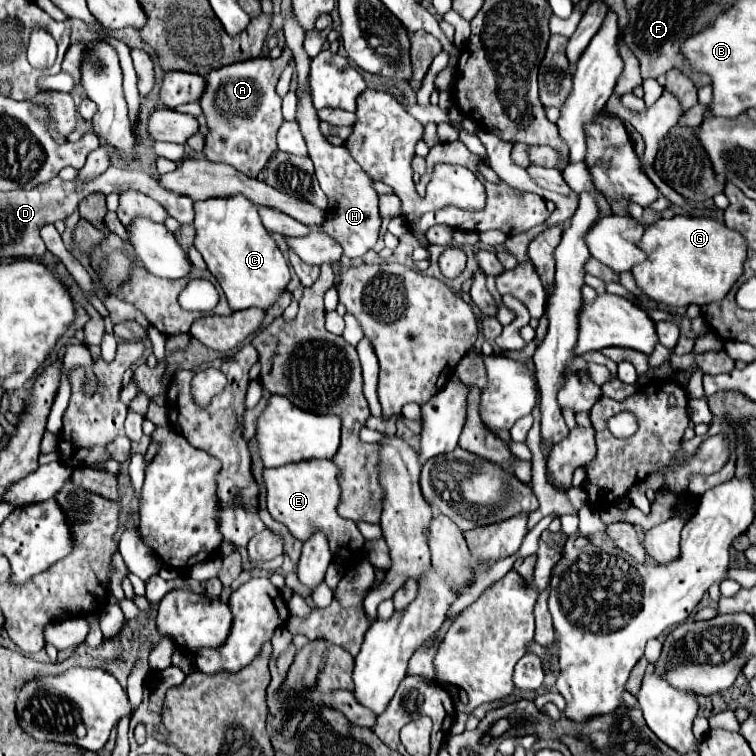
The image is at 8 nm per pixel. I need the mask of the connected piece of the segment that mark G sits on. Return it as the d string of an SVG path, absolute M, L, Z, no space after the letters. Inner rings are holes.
M673 216L645 226L643 238L637 246L647 258L631 272L643 294L669 308L689 304L709 304L721 300L735 280L743 274L745 240L737 232L729 232L715 218L689 218Z

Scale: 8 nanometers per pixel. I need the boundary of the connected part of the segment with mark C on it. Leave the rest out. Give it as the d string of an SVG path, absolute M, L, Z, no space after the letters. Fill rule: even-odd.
M237 194L237 196L229 196L229 198L213 198L213 200L203 200L203 202L195 202L195 248L201 252L209 272L217 278L219 286L223 288L229 308L231 310L245 310L245 308L261 308L261 310L269 310L287 290L287 284L291 280L291 272L289 272L289 264L283 258L279 246L275 244L275 240L271 238L271 234L265 230L257 206L251 204L245 196Z

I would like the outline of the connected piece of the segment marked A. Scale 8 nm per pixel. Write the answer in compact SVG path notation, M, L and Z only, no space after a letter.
M289 46L283 48L283 54L277 60L255 58L229 64L225 68L213 70L205 78L205 90L201 96L203 116L207 118L209 134L205 138L205 156L211 162L225 162L235 166L249 178L265 168L269 158L277 152L277 130L283 124L281 98L275 92L283 68L293 60Z

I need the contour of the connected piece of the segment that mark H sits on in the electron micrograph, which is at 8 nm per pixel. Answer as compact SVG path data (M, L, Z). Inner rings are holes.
M305 90L299 110L297 110L297 120L299 128L303 132L303 138L309 148L309 158L315 164L315 174L321 184L321 190L329 198L327 206L327 218L321 226L321 230L329 236L333 236L347 258L357 258L363 256L367 250L371 250L379 238L379 228L381 228L381 216L377 208L377 192L371 186L371 178L365 174L365 170L359 166L359 162L351 156L351 152L345 146L333 146L319 130L319 118L317 110L311 104L309 90Z

